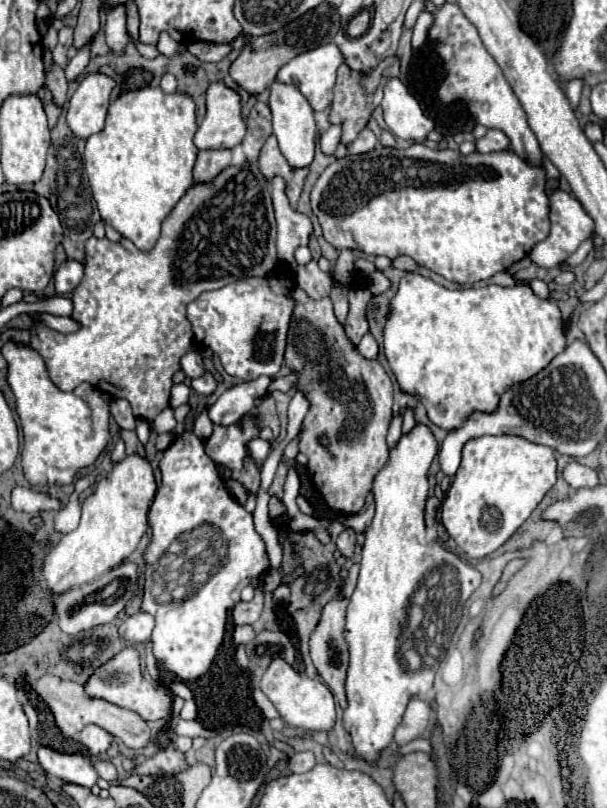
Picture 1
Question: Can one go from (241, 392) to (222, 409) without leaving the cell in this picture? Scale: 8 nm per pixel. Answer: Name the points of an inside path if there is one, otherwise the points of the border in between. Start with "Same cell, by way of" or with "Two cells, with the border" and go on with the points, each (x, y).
Same cell, by way of (226, 403)

